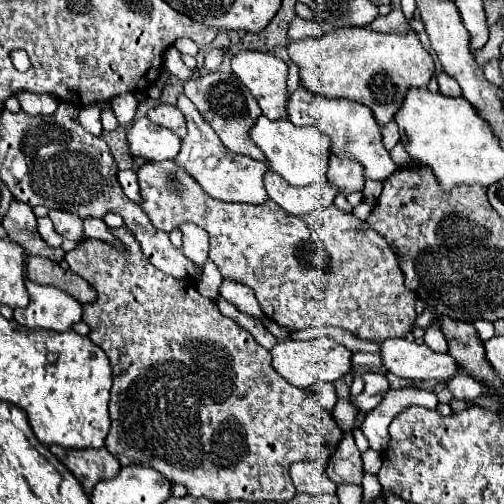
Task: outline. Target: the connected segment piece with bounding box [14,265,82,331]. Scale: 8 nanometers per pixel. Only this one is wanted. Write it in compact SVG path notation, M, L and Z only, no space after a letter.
M24 267L25 286L30 293L30 303L26 309L16 309L14 319L28 329L50 329L50 331L68 331L74 323L80 321L82 309L80 303L66 295L66 291L58 291L58 287L42 287L30 283Z

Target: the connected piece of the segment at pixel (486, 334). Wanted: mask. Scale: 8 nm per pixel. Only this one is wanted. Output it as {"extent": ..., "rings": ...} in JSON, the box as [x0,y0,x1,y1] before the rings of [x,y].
{"extent":[474,321,494,341],"rings":[[[474,321],[474,327],[476,327],[476,333],[482,341],[488,341],[490,337],[494,337],[494,327],[490,321]]]}

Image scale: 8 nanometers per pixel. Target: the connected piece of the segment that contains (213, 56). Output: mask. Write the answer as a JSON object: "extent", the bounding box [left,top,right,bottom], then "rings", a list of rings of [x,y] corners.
{"extent":[204,47,224,71],"rings":[[[212,47],[208,53],[206,53],[206,61],[204,61],[204,65],[206,65],[206,69],[208,71],[216,71],[216,67],[222,63],[222,59],[224,59],[224,49],[220,49],[220,47]]]}

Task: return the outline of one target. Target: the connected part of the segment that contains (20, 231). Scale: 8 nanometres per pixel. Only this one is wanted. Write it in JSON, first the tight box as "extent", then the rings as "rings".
{"extent":[2,201,64,263],"rings":[[[12,201],[2,225],[8,231],[8,237],[20,247],[24,247],[28,255],[42,255],[56,263],[64,259],[64,249],[48,247],[42,241],[42,237],[36,231],[36,225],[38,225],[36,215],[32,213],[32,207],[28,207],[26,203]]]}

